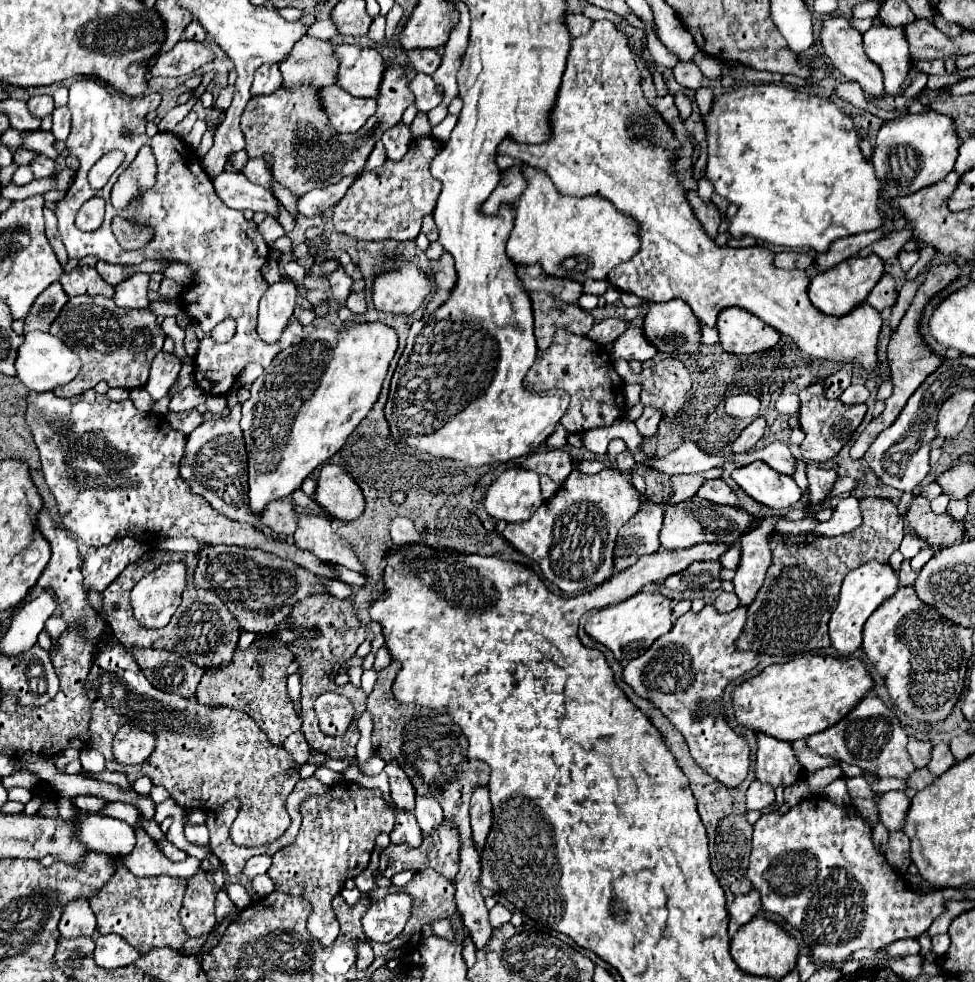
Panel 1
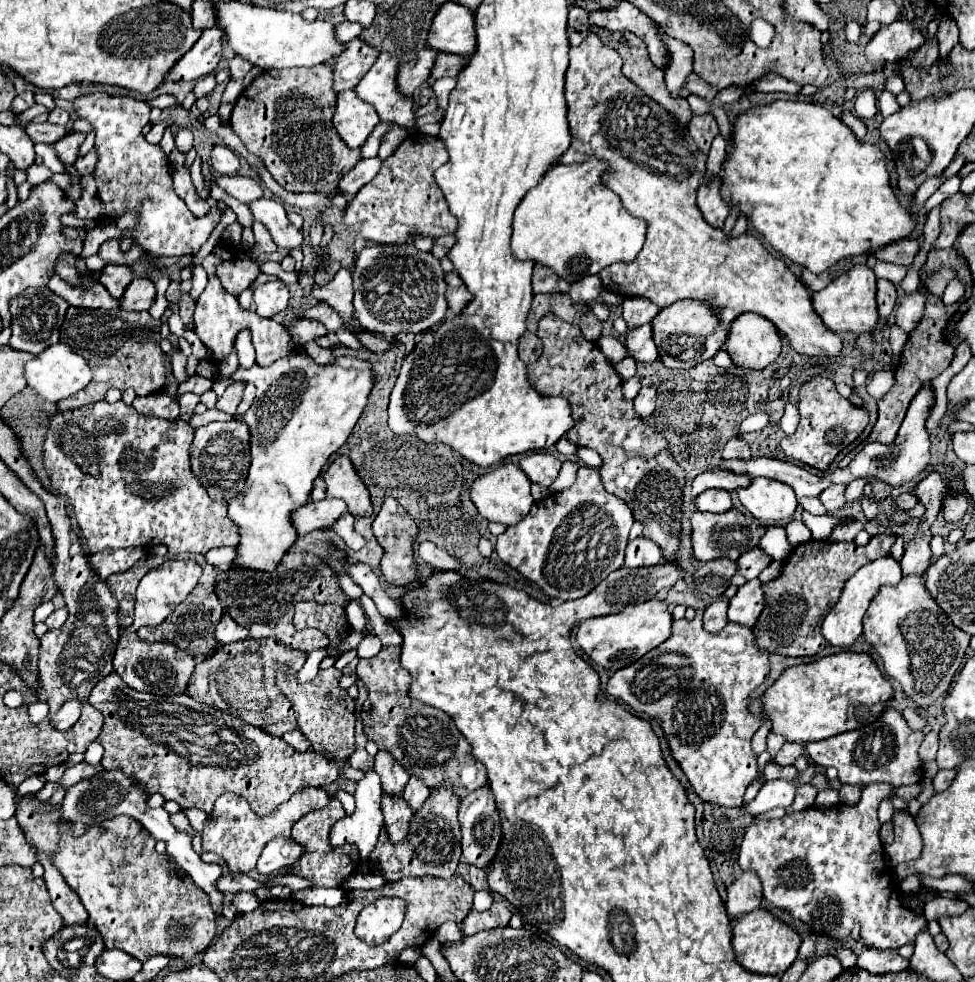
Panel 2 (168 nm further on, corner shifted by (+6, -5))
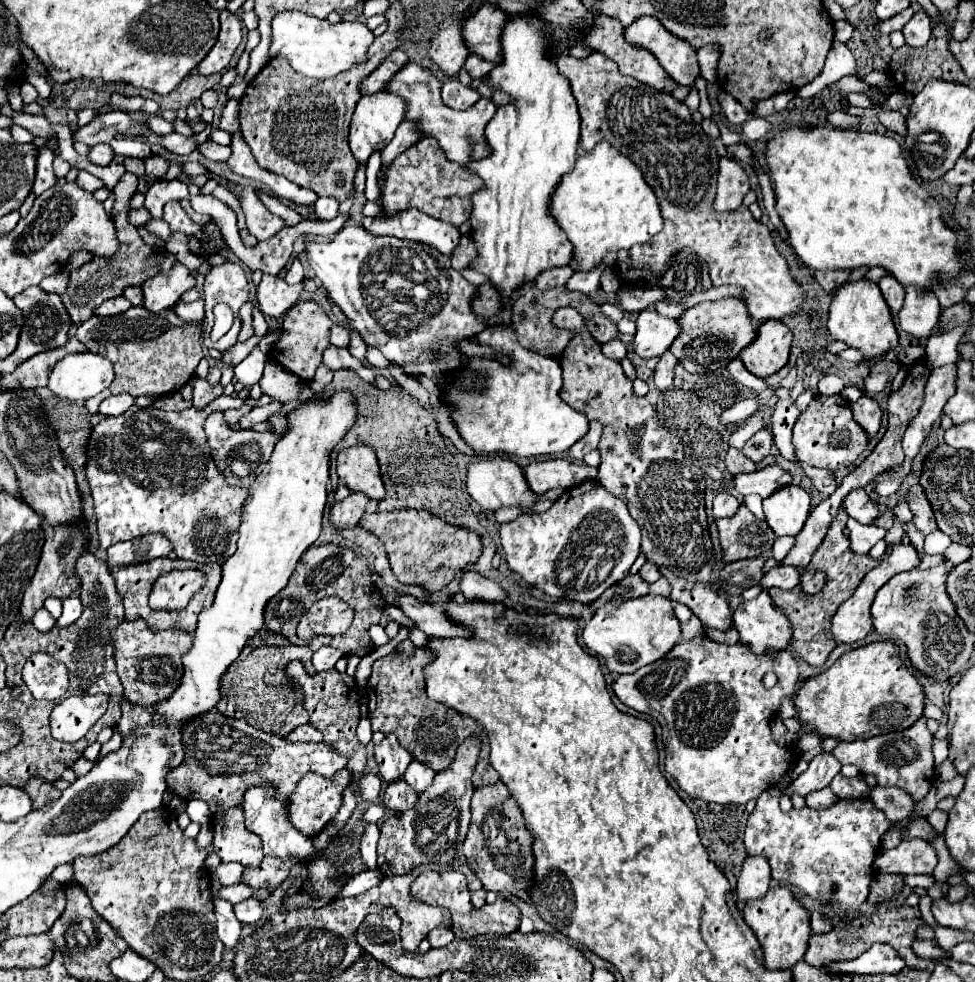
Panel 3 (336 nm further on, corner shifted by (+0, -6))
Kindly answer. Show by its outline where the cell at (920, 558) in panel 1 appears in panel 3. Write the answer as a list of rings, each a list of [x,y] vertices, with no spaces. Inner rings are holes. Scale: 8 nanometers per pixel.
[[[935,530],[925,538],[925,554],[943,554],[949,548],[949,544],[951,538],[941,530]]]

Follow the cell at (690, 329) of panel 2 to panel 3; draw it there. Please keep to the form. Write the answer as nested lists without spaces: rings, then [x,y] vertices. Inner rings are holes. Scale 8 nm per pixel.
[[[737,298],[701,302],[697,306],[689,308],[681,316],[679,322],[683,324],[683,332],[679,334],[679,340],[675,340],[675,344],[669,350],[675,352],[675,356],[679,356],[679,362],[689,372],[703,374],[709,368],[713,368],[713,370],[725,368],[757,336],[757,326],[753,326],[753,318],[751,318],[745,302],[737,300]],[[689,332],[691,332],[691,336],[689,336]]]

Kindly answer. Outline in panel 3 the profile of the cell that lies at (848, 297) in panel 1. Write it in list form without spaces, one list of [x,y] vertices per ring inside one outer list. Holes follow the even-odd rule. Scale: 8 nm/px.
[[[857,280],[851,284],[843,284],[837,290],[831,302],[827,330],[835,340],[845,342],[849,348],[857,348],[863,354],[865,362],[875,362],[877,358],[887,354],[891,348],[895,348],[899,342],[887,302],[883,300],[877,284],[869,280]]]

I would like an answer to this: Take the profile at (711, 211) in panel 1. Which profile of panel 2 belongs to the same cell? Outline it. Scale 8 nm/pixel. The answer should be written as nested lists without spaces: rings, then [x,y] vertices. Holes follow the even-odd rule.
[[[713,177],[711,181],[703,181],[697,189],[697,207],[703,219],[715,229],[723,229],[729,215],[729,207],[725,207],[725,201],[719,195],[719,185],[719,177]]]

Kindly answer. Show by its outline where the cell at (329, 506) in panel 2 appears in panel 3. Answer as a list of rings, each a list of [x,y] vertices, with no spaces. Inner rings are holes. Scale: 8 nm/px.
[[[351,492],[343,502],[331,508],[331,520],[337,528],[355,528],[367,508],[369,498],[363,492]]]

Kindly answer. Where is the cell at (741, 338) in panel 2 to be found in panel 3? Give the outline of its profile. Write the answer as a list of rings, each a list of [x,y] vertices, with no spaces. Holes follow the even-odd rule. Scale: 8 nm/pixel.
[[[767,320],[759,326],[755,344],[741,352],[741,360],[751,374],[771,376],[787,364],[791,340],[791,330],[781,320]]]

